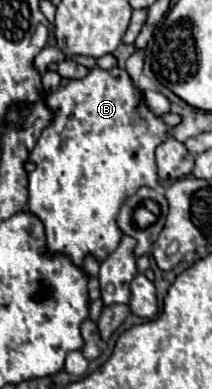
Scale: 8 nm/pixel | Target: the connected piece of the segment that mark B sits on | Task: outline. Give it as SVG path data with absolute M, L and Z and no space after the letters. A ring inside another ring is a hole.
M79 55L77 61L91 69L89 75L73 79L69 85L47 95L47 105L55 111L55 119L45 127L29 155L29 161L37 165L29 173L29 211L45 225L47 253L65 255L77 267L83 267L87 255L93 255L101 263L117 249L117 243L123 237L115 223L121 203L143 185L159 185L155 149L165 141L167 125L147 109L143 95L133 87L127 71L119 67L105 71L93 57Z

